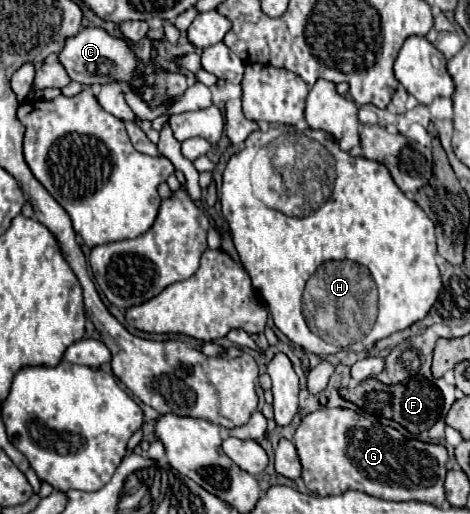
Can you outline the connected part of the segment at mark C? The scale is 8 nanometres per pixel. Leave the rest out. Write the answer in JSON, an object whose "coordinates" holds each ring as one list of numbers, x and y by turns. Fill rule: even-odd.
{"coordinates":[[85,27,75,37,67,39,67,43,59,53,59,63,65,67,71,81,77,81,83,85,103,85,109,81,129,83,137,59,133,51,127,47,127,41,111,37,105,29]]}

